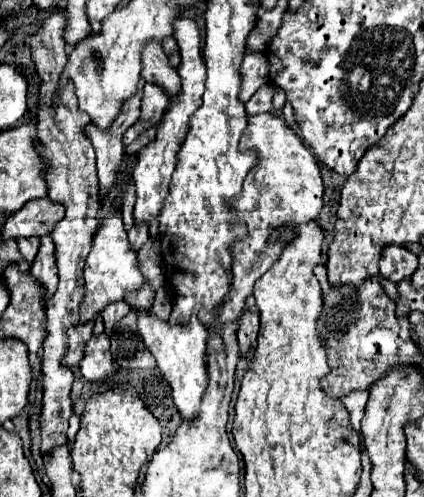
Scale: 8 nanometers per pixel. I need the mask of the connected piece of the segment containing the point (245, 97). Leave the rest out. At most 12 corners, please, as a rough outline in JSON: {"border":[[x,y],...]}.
{"border":[[248,53],[240,65],[238,99],[248,103],[268,83],[268,59]]}

